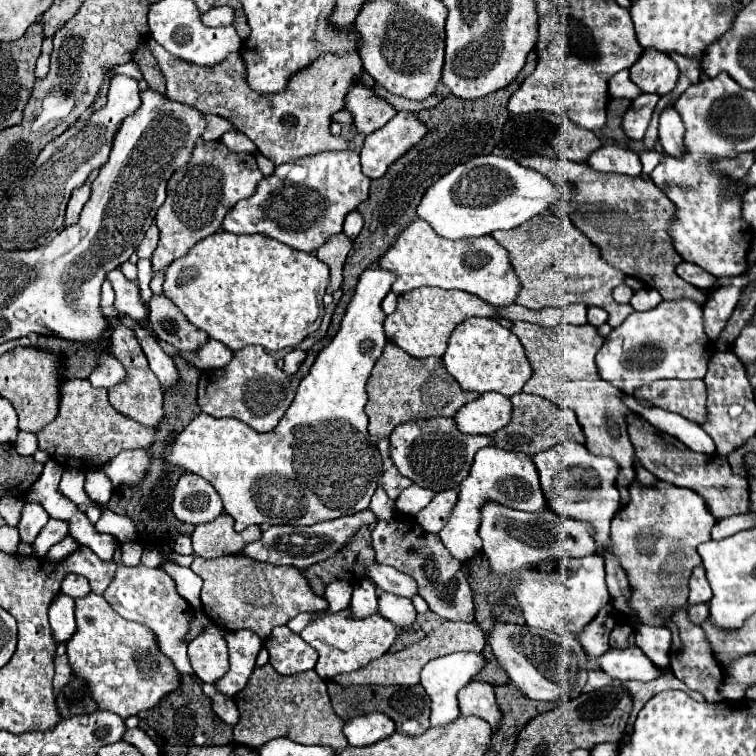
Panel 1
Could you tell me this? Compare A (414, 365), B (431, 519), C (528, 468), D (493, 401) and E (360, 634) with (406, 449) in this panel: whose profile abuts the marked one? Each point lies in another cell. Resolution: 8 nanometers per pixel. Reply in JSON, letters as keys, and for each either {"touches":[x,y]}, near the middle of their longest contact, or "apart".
{"A":{"touches":[417,419]},"B":{"touches":[445,489]},"C":{"touches":[471,464]},"D":{"touches":[467,434]},"E":"apart"}

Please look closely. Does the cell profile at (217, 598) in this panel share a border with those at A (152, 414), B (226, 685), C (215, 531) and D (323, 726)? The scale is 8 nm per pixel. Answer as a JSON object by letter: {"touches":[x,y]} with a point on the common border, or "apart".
{"A":"apart","B":{"touches":[246,629]},"C":{"touches":[216,557]},"D":"apart"}

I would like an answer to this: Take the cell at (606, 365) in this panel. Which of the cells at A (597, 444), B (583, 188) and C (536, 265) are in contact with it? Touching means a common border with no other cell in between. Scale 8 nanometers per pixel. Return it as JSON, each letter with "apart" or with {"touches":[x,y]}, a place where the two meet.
{"A":{"touches":[599,373]},"B":{"touches":[684,297]},"C":{"touches":[624,320]}}

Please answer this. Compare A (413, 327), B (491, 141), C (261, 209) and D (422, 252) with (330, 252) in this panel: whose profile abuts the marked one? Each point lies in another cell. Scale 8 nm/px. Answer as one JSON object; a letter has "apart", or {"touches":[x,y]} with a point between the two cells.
{"A":"apart","B":{"touches":[344,262]},"C":{"touches":[327,239]},"D":"apart"}

